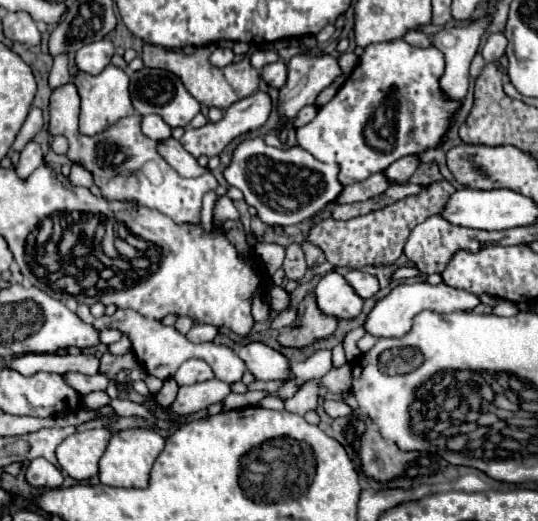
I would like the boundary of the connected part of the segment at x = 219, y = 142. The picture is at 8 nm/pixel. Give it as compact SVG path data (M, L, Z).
M258 90L258 92L254 92L254 94L250 94L250 96L242 98L242 100L238 100L236 104L232 104L224 112L224 118L220 122L208 122L202 128L186 128L184 136L180 138L180 144L194 158L198 158L198 156L208 156L208 158L218 156L230 140L234 140L234 138L238 138L238 136L242 136L246 132L252 132L252 130L258 130L260 126L264 126L266 120L268 120L268 116L270 116L270 112L272 112L272 98L266 92Z

